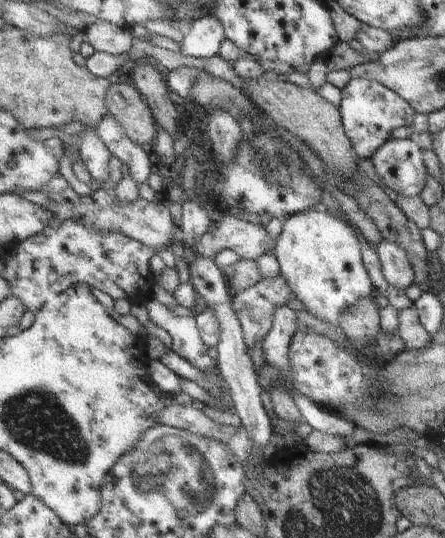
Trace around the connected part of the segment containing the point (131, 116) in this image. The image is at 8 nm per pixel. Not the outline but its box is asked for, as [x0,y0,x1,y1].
[106,82,158,149]

